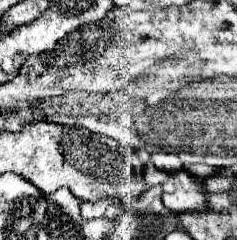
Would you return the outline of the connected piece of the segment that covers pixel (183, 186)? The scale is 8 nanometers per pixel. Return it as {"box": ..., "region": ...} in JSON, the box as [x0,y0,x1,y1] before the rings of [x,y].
{"box":[156,170,206,212],"region":[[[186,170],[180,172],[156,172],[156,184],[162,184],[162,202],[172,212],[204,212],[206,192],[204,180],[192,176]]]}

